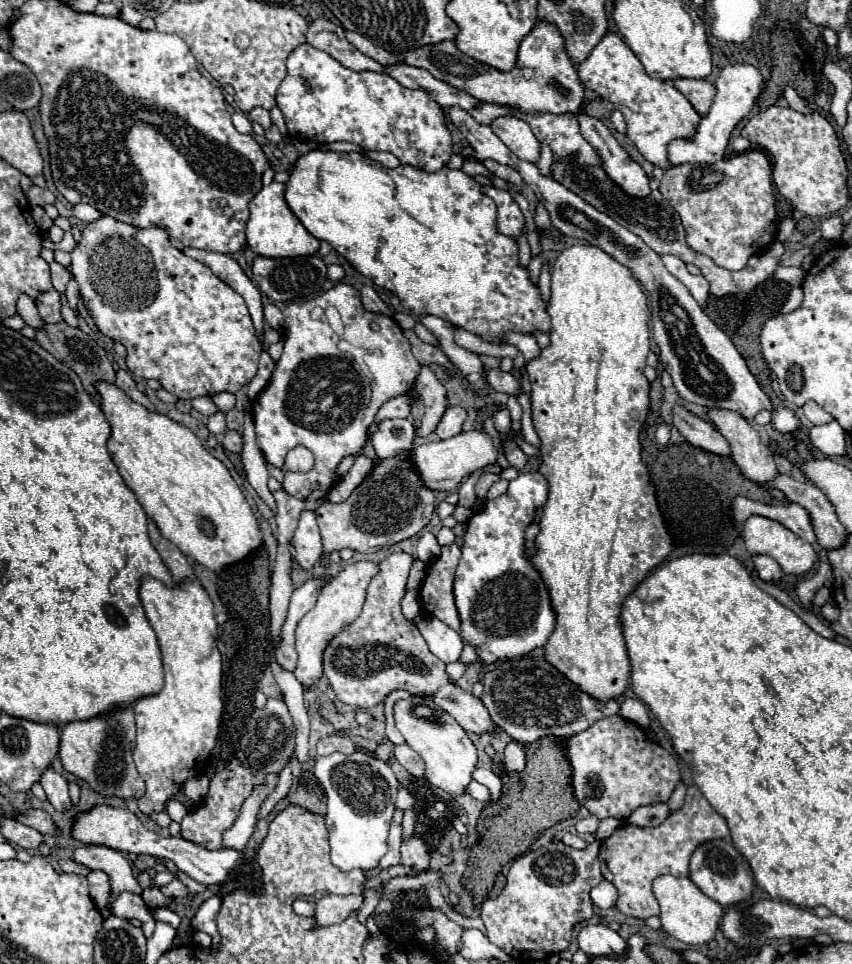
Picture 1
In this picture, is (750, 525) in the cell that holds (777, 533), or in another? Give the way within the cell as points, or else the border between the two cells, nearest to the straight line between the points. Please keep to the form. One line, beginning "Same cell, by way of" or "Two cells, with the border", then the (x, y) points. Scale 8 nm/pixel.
Same cell, by way of (774, 537)

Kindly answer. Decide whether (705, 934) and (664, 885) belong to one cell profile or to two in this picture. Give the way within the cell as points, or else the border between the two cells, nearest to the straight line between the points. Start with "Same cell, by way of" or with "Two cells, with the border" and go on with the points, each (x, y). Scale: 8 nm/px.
Same cell, by way of (671, 896)

